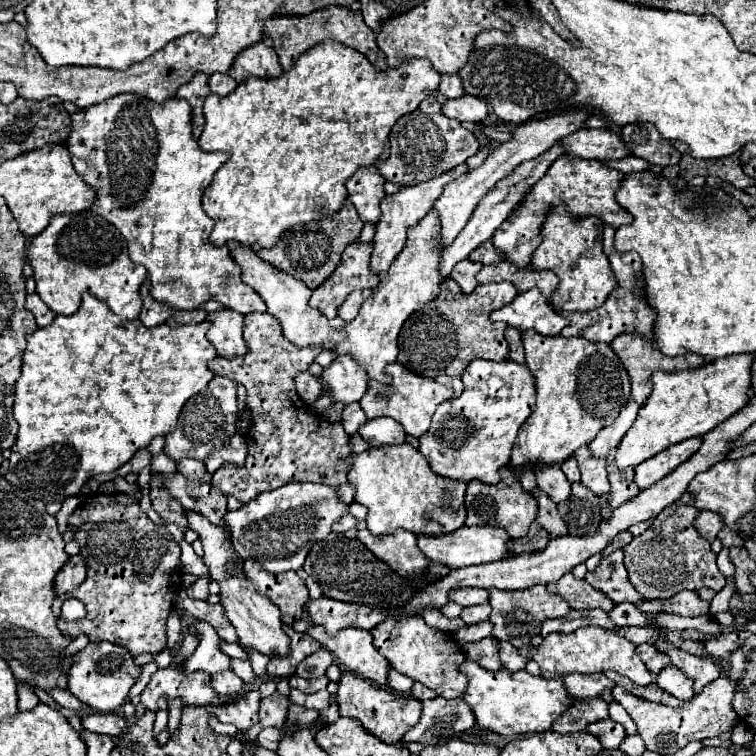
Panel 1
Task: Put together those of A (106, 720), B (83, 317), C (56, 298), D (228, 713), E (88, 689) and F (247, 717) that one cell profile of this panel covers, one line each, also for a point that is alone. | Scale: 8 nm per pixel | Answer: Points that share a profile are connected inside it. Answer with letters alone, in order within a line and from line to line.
A
B
C
D F
E

